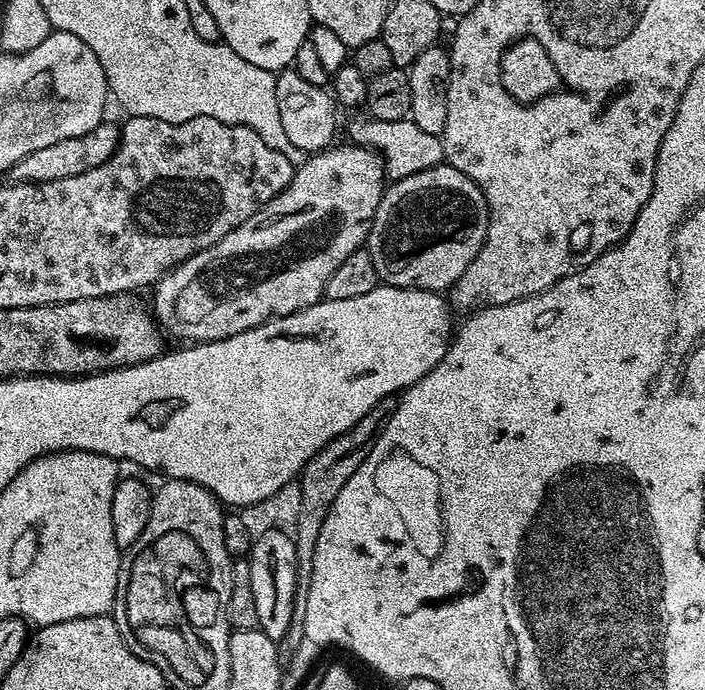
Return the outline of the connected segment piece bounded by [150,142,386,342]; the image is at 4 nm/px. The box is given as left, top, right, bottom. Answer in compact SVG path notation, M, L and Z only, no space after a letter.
M345 142L341 148L329 146L323 152L317 152L309 155L303 165L297 167L292 173L292 181L270 202L266 202L253 216L246 218L242 226L230 230L226 238L219 240L214 246L194 254L189 260L183 260L177 268L161 276L154 285L156 293L152 296L151 311L154 313L154 319L161 329L169 337L177 336L180 342L207 342L210 340L225 340L234 334L242 334L254 326L264 324L267 320L273 320L275 316L288 316L291 312L300 312L304 308L309 308L311 304L320 303L324 296L324 287L326 282L330 282L330 274L338 270L338 266L345 258L350 258L354 250L358 250L367 241L368 232L372 228L372 219L378 210L380 200L384 197L386 191L386 177L384 174L384 162L379 152L357 146L351 142Z

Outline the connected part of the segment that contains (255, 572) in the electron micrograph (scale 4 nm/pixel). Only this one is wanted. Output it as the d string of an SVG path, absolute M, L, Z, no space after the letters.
M268 529L266 534L253 539L250 559L250 578L254 586L254 606L258 606L258 627L272 640L280 642L290 626L291 608L294 606L296 574L295 542L278 530Z

